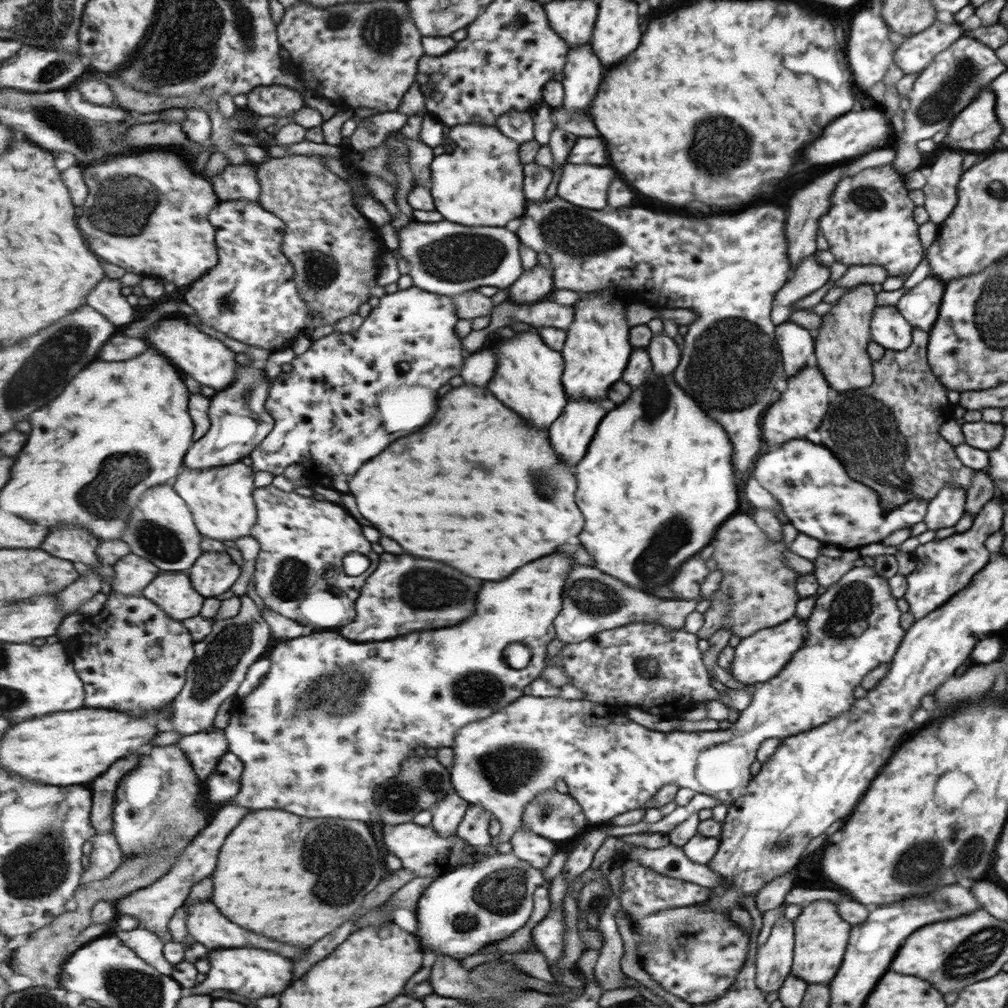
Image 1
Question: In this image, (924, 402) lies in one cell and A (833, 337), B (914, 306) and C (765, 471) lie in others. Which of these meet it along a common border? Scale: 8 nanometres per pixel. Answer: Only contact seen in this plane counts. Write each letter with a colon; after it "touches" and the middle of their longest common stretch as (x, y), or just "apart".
A: touches (852, 388)
B: touches (920, 329)
C: touches (866, 484)

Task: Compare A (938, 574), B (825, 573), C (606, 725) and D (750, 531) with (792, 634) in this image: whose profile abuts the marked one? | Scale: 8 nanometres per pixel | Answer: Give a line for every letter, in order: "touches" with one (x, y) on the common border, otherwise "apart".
A: apart
B: apart
C: touches (789, 658)
D: touches (766, 627)

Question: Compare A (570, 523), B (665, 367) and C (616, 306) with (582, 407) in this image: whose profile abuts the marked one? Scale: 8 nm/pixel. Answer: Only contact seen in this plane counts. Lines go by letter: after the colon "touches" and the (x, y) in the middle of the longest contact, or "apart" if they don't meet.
A: touches (556, 451)
B: apart
C: touches (589, 398)

